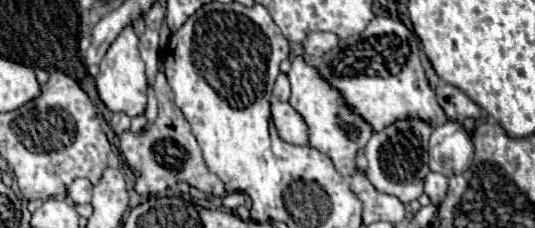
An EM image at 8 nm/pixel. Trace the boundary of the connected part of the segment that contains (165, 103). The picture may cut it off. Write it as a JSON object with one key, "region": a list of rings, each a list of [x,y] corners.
{"region":[[[161,71],[157,73],[153,91],[155,91],[157,105],[159,105],[159,113],[157,113],[157,119],[153,121],[153,125],[149,125],[143,131],[123,131],[119,137],[121,139],[121,145],[119,145],[121,155],[125,157],[129,167],[137,173],[137,183],[135,183],[137,193],[143,197],[161,195],[167,191],[167,187],[173,187],[179,181],[187,181],[191,187],[197,187],[197,189],[205,191],[207,195],[223,197],[225,185],[215,173],[211,173],[207,169],[201,149],[191,133],[191,127],[189,127],[185,115],[181,113],[181,109],[173,101],[173,91],[165,79],[165,73],[161,73]]]}

